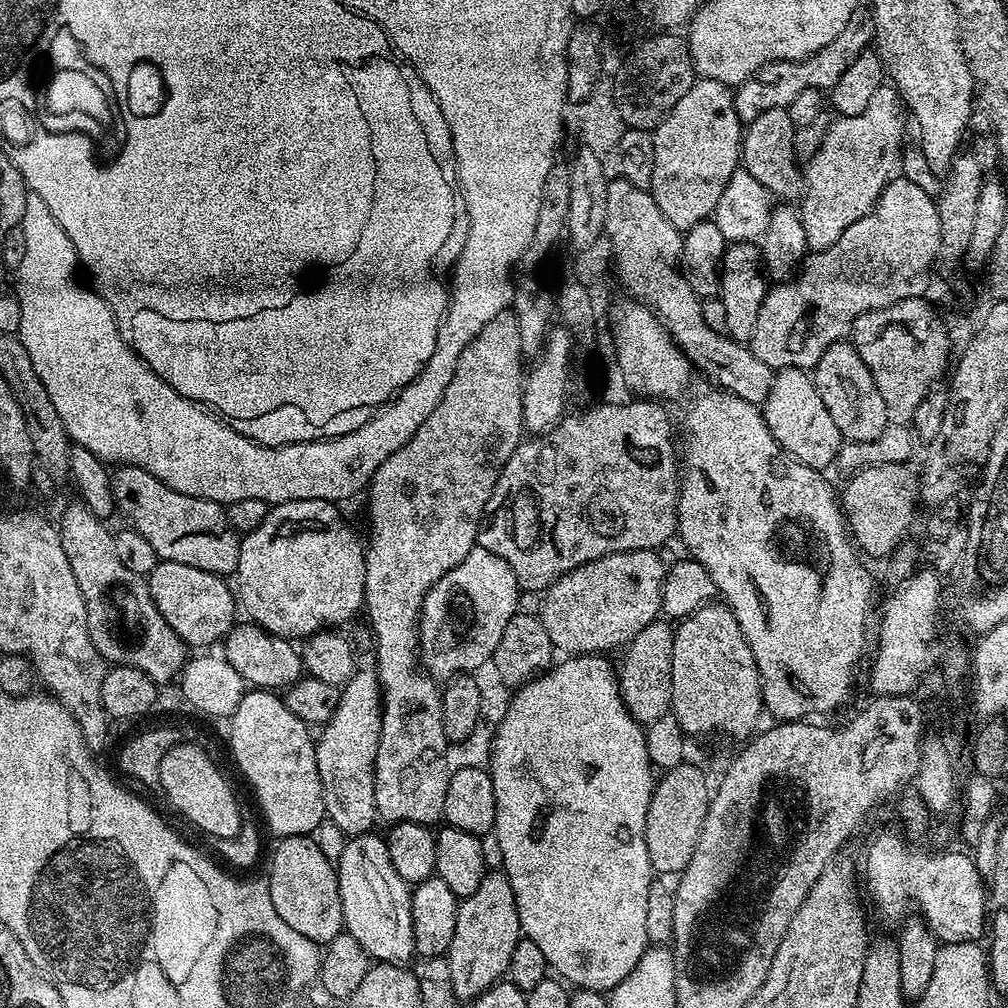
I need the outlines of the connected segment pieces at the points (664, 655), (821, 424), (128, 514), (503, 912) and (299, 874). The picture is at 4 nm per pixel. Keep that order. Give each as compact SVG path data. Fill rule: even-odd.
M657 618L652 620L645 629L639 630L638 634L629 641L623 649L624 661L618 664L618 679L620 681L620 696L624 705L630 710L630 714L641 726L652 724L658 718L669 715L672 706L672 659L674 658L674 628L671 623Z
M781 368L772 377L770 394L762 405L764 421L780 443L781 449L795 460L801 460L806 466L817 470L831 469L836 462L836 455L842 443L838 426L830 418L830 410L818 398L811 375L803 368ZM776 396L776 400L772 400Z
M133 464L117 467L111 473L111 477L119 515L124 515L130 527L138 534L142 534L142 538L146 538L150 546L154 546L160 560L182 562L182 566L198 566L198 570L206 570L210 574L225 578L235 573L240 561L241 537L227 520L225 505L216 504L213 500L194 498L190 494L178 494L178 490L170 490L170 486L154 478L154 474L135 468Z
M503 870L485 874L482 886L478 886L474 894L463 897L459 906L454 938L448 943L446 955L457 1000L471 1002L507 973L510 958L514 958L514 946L518 946L522 933L514 890Z
M311 835L286 836L272 852L272 869L266 873L270 902L281 918L316 944L326 946L342 931L342 898L338 890L338 878L333 861L315 842Z

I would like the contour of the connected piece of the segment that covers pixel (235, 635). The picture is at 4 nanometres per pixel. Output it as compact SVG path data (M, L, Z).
M240 622L232 627L222 641L223 648L222 656L224 659L228 660L230 666L234 666L234 669L244 680L245 685L251 686L256 690L286 690L291 684L298 683L306 672L300 657L300 649L293 641L283 640L281 636L270 634L262 626L251 622Z

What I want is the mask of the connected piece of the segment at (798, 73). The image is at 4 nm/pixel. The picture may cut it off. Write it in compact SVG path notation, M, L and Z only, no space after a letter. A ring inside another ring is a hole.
M861 6L846 22L842 34L830 42L830 46L822 46L814 54L810 54L804 60L779 60L770 62L756 71L756 75L741 84L735 85L734 99L736 101L736 113L742 122L758 118L758 114L766 114L766 110L775 108L788 108L802 90L830 90L834 82L846 72L846 66L858 58L858 54L865 51L873 43L873 22L871 11Z

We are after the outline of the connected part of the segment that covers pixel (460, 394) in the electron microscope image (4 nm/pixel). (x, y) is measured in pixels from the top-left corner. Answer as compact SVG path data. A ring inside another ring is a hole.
M509 310L498 314L498 318L490 321L472 339L460 359L456 361L454 378L450 378L450 386L446 386L446 394L442 398L442 402L438 402L438 406L434 406L434 414L430 414L430 418L426 418L426 422L422 422L422 426L418 426L414 438L410 438L410 442L406 442L406 446L402 446L402 450L394 450L394 454L390 454L390 458L386 458L386 462L382 462L382 466L378 466L378 470L372 475L366 489L368 516L372 519L372 537L366 540L367 547L364 549L366 586L364 587L363 611L368 612L368 620L372 623L372 632L376 635L376 661L374 661L374 664L378 669L382 693L382 730L380 731L380 745L376 755L376 814L381 821L388 820L389 825L398 822L418 822L432 826L435 825L435 820L439 821L444 814L446 786L450 775L450 767L448 768L450 741L442 718L441 685L421 668L422 661L418 651L420 647L420 611L430 586L434 582L438 582L438 578L442 578L442 574L454 570L454 566L458 566L458 562L462 562L466 558L466 554L470 554L470 550L477 547L476 535L480 529L480 518L484 514L486 502L490 502L490 494L498 482L500 468L506 466L510 454L514 454L514 450L520 445L522 433L525 431L524 378L526 375L526 364L523 364L520 359L525 359L525 356L515 311Z

